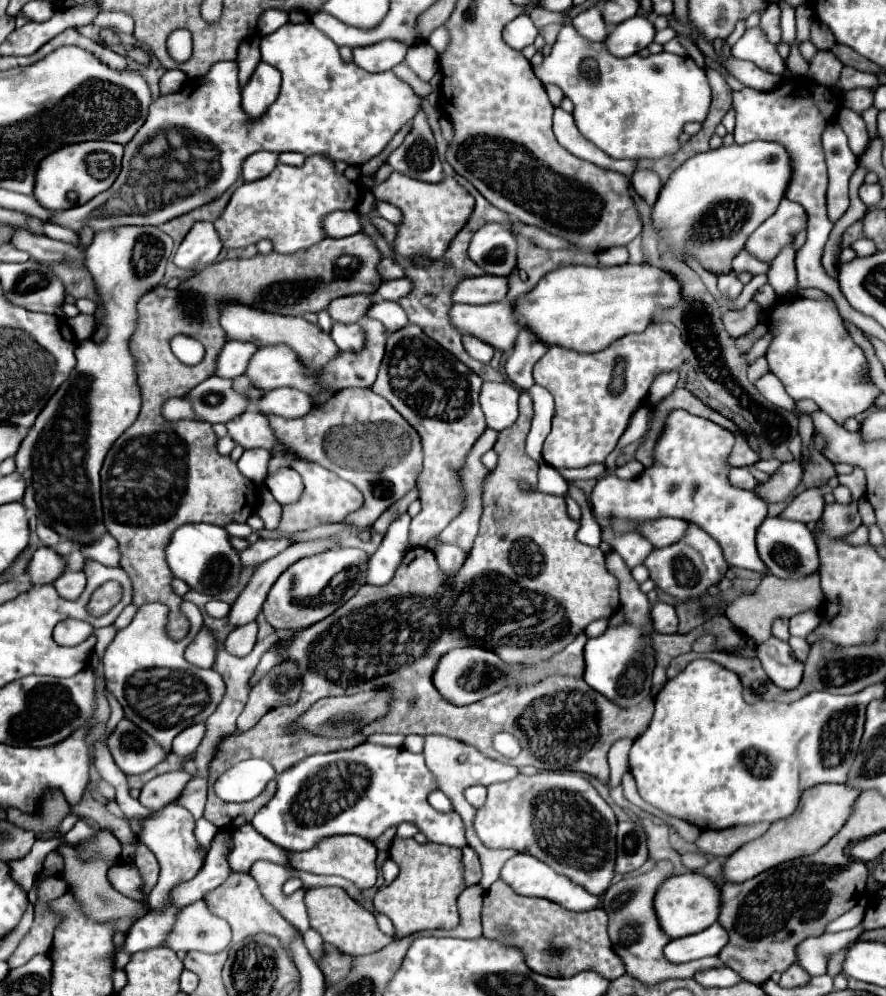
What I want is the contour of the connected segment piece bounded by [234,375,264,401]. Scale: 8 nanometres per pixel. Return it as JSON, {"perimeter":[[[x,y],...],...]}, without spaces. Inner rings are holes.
{"perimeter":[[[240,375],[240,377],[234,379],[234,391],[246,395],[246,399],[250,399],[250,401],[258,401],[258,399],[264,397],[264,391],[258,391],[258,389],[250,383],[250,379],[248,379],[246,375]]]}

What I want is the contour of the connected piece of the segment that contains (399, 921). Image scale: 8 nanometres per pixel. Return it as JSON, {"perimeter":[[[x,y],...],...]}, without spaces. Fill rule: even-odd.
{"perimeter":[[[394,837],[388,853],[398,863],[400,873],[390,885],[378,889],[376,909],[390,917],[396,935],[406,937],[424,929],[454,929],[458,925],[456,897],[466,889],[462,879],[462,851],[448,845],[420,845],[414,839]]]}

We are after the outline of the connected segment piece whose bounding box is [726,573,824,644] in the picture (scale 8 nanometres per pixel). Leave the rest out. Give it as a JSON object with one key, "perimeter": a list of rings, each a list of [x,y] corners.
{"perimeter":[[[818,573],[806,575],[802,579],[778,579],[776,575],[764,575],[762,583],[756,589],[756,595],[740,595],[726,609],[726,617],[736,628],[761,644],[771,637],[771,625],[776,619],[802,613],[808,609],[808,605],[820,605],[822,599],[824,595],[820,589]]]}

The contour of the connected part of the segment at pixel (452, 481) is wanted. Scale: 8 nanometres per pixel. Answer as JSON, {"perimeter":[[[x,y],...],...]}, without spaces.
{"perimeter":[[[406,325],[398,331],[394,331],[386,341],[386,355],[382,359],[378,379],[372,387],[374,393],[388,399],[388,403],[420,433],[422,445],[424,445],[424,469],[420,477],[416,479],[418,487],[418,499],[422,503],[422,511],[412,519],[410,525],[410,545],[412,547],[426,547],[426,541],[438,537],[442,529],[462,513],[466,491],[460,481],[460,471],[464,467],[464,461],[472,449],[472,445],[478,441],[478,437],[486,429],[486,421],[478,403],[482,379],[470,371],[462,361],[458,361],[450,351],[446,351],[442,345],[434,343],[426,333],[422,333],[416,325]]]}

